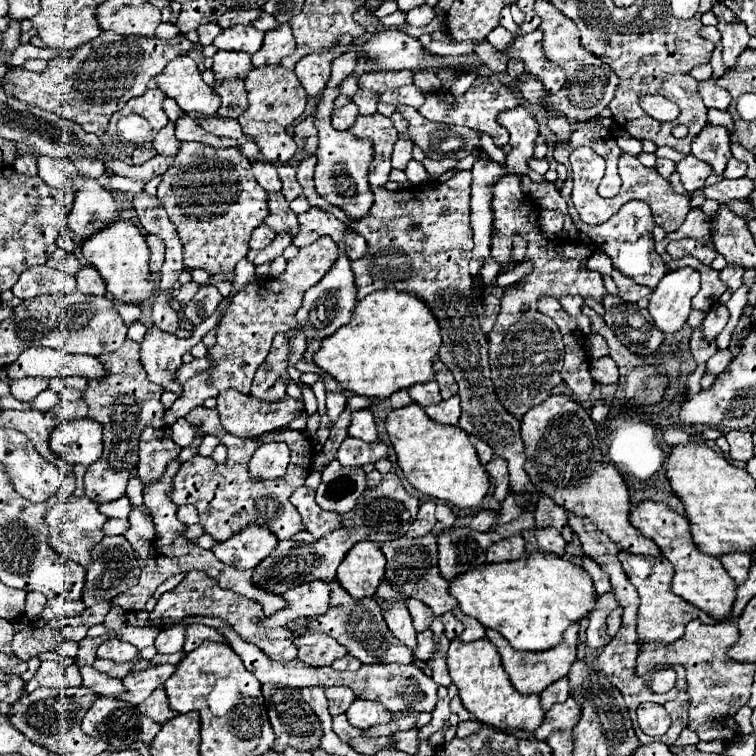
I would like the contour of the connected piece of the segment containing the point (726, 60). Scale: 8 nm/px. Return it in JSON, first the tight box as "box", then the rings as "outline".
{"box":[717,20,751,70],"outline":[[[719,20],[717,28],[721,32],[721,42],[723,42],[723,64],[727,66],[727,70],[731,70],[735,66],[735,60],[739,58],[739,52],[743,52],[747,48],[751,36],[743,22],[727,24],[727,22]]]}

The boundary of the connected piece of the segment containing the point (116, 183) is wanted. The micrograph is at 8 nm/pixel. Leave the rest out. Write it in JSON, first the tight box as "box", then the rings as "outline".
{"box":[110,176,145,195],"outline":[[[113,176],[110,178],[110,186],[113,190],[121,190],[131,192],[136,195],[145,188],[144,182],[134,181],[129,178]]]}

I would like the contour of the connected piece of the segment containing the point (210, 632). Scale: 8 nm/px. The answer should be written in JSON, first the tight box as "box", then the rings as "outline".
{"box":[183,624,227,652],"outline":[[[191,624],[191,628],[187,628],[187,638],[185,638],[183,650],[185,652],[195,650],[197,646],[201,646],[201,642],[205,642],[205,638],[213,640],[213,642],[227,644],[227,638],[221,636],[215,628],[209,628],[209,626],[203,626],[203,624]]]}

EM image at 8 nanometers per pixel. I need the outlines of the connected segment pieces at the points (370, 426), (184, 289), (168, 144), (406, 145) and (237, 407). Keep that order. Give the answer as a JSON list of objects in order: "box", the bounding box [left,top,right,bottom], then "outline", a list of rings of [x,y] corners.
[{"box":[349,410,379,442],"outline":[[[359,410],[353,412],[351,416],[351,426],[349,426],[349,436],[367,440],[367,442],[377,442],[379,434],[375,428],[375,418],[371,410]]]},{"box":[175,282,199,312],"outline":[[[189,282],[189,284],[183,284],[177,292],[175,292],[175,300],[179,302],[179,312],[183,312],[185,310],[185,306],[189,304],[189,300],[197,294],[197,290],[199,290],[199,285],[195,282]]]},{"box":[153,122,179,156],"outline":[[[169,122],[153,140],[153,148],[157,150],[157,154],[163,156],[175,156],[177,148],[179,148],[179,140],[173,134],[173,122]]]},{"box":[391,136,413,170],"outline":[[[399,136],[399,140],[395,142],[395,148],[393,148],[391,157],[393,169],[405,170],[407,162],[411,160],[411,148],[413,148],[413,142],[411,140],[405,140],[403,136]]]},{"box":[217,390,303,438],"outline":[[[225,390],[217,396],[217,412],[221,416],[221,424],[223,428],[237,436],[237,438],[257,438],[265,432],[271,432],[271,430],[279,430],[283,426],[287,426],[303,408],[303,402],[301,400],[293,400],[289,396],[285,396],[283,400],[279,402],[273,402],[273,404],[267,404],[267,402],[261,402],[253,396],[245,396],[237,390]]]}]

